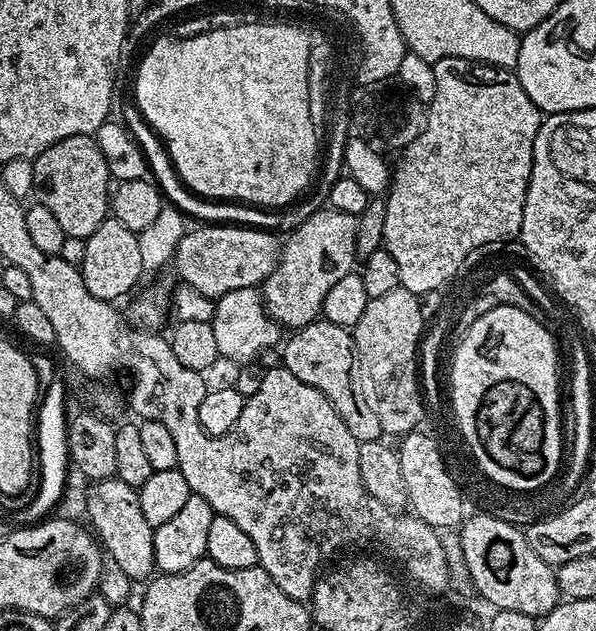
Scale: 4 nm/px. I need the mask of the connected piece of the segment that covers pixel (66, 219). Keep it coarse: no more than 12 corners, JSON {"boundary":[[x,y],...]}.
{"boundary":[[91,135],[33,159],[37,201],[67,238],[110,214],[111,176]]}

